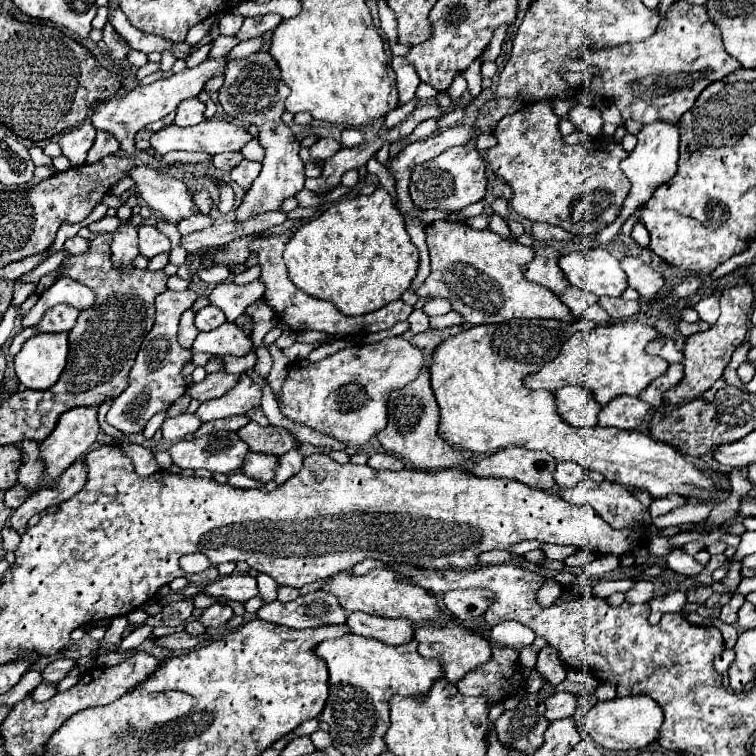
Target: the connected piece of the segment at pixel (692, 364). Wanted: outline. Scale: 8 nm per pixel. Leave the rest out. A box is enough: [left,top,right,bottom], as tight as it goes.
[665,283,753,405]

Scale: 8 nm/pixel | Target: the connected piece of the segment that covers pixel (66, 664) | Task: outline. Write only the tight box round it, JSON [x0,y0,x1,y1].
[43,659,75,683]

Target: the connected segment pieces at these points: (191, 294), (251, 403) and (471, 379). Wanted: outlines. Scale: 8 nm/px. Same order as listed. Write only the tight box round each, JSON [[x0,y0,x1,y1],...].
[[107,289,197,435],[197,373,261,423],[431,319,727,501]]

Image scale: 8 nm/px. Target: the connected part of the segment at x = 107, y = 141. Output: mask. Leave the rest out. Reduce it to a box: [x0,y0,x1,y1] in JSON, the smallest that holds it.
[87,131,119,165]

